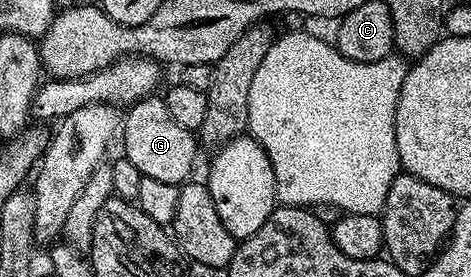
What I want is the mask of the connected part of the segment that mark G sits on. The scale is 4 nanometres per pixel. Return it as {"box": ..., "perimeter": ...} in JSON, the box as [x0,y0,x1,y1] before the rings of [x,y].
{"box":[120,96,200,184],"perimeter":[[[162,96],[141,98],[125,111],[120,122],[120,142],[124,157],[138,169],[144,178],[164,180],[164,184],[181,184],[191,177],[194,161],[198,158],[200,142],[191,131],[180,128],[168,113]]]}

